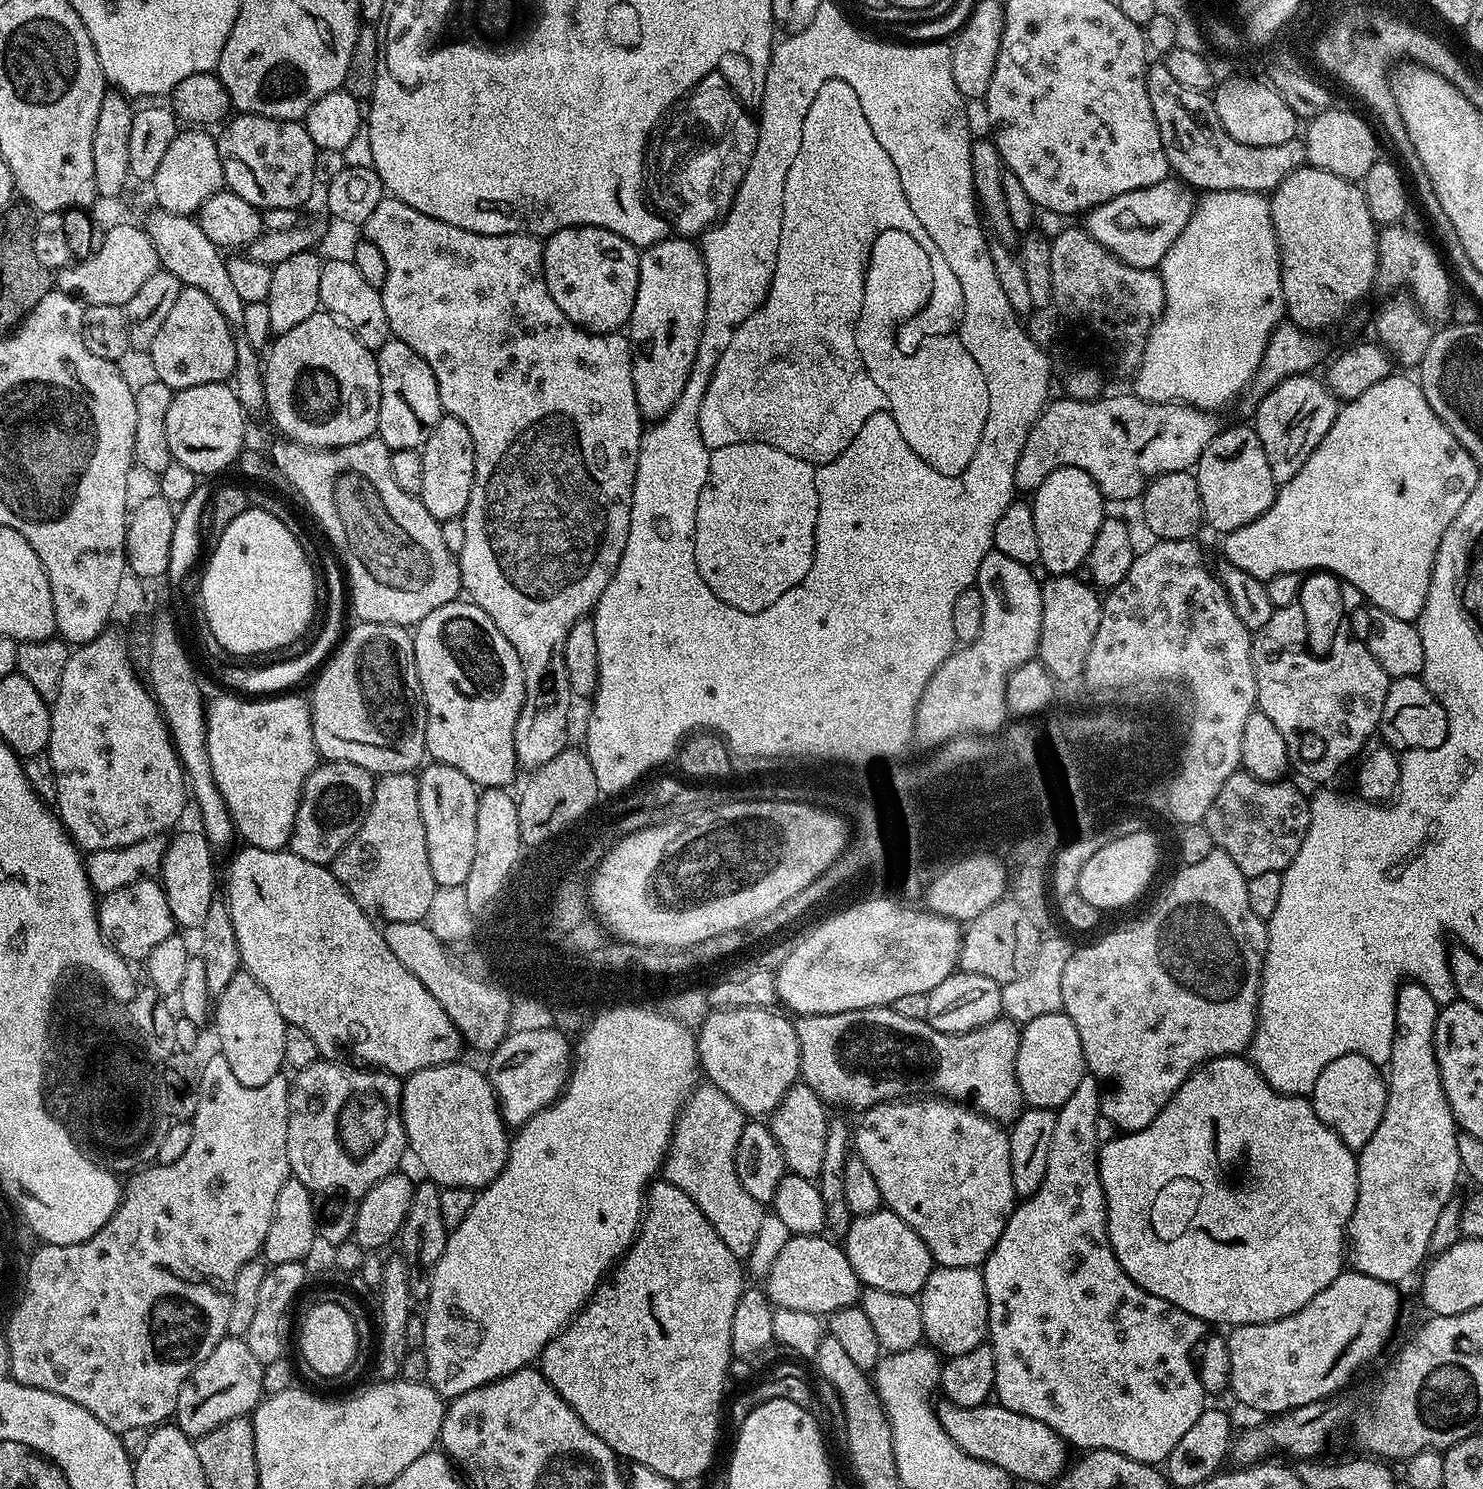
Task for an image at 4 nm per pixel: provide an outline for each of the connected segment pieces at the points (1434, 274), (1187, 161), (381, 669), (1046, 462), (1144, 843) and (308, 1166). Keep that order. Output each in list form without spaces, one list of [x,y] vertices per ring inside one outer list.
[[[1388,226],[1378,236],[1378,280],[1382,285],[1396,290],[1399,284],[1412,284],[1410,295],[1420,306],[1429,321],[1437,322],[1448,312],[1448,291],[1452,288],[1453,277],[1442,259],[1441,253],[1431,248],[1416,232],[1405,226]]]
[[[1162,62],[1149,63],[1146,86],[1150,94],[1150,106],[1162,134],[1168,167],[1193,189],[1204,192],[1242,190],[1268,194],[1295,168],[1305,163],[1303,139],[1297,138],[1278,146],[1246,146],[1230,138],[1218,118],[1213,97],[1208,92],[1182,86],[1182,82],[1176,81]]]
[[[356,622],[352,629],[349,627],[343,633],[339,642],[339,647],[328,657],[326,663],[319,669],[315,677],[316,685],[312,688],[310,695],[310,707],[312,709],[312,729],[314,730],[314,742],[317,753],[325,761],[337,760],[338,762],[354,762],[354,766],[362,766],[362,770],[371,772],[377,777],[398,774],[399,772],[415,773],[417,769],[425,763],[426,753],[426,706],[424,705],[424,695],[418,682],[418,670],[414,662],[414,642],[413,633],[407,627],[398,624],[370,624],[367,622]]]
[[[1135,394],[1127,395],[1105,395],[1095,400],[1053,399],[1032,425],[1026,446],[1022,446],[1022,454],[1014,470],[1017,489],[1021,493],[1032,494],[1056,468],[1084,468],[1086,474],[1090,474],[1092,481],[1099,486],[1101,496],[1109,501],[1132,500],[1143,493],[1155,476],[1189,471],[1199,460],[1202,450],[1206,450],[1206,446],[1210,446],[1216,436],[1218,425],[1212,417],[1215,415],[1189,404],[1151,404],[1138,399]]]
[[[1145,830],[1129,834],[1126,838],[1114,838],[1082,866],[1076,891],[1086,902],[1101,910],[1124,908],[1134,903],[1136,896],[1143,894],[1144,887],[1155,878],[1156,863],[1160,860],[1160,848],[1150,832]]]
[[[320,1058],[291,1077],[288,1089],[286,1158],[289,1173],[313,1193],[343,1194],[345,1197],[359,1198],[370,1190],[370,1186],[397,1171],[401,1167],[400,1159],[406,1156],[404,1125],[400,1123],[398,1103],[402,1084],[390,1072],[347,1068],[340,1063],[344,1062]]]

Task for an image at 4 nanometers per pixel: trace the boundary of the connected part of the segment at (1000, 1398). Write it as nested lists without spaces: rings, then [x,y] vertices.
[[[1086,1074],[1078,1082],[1074,1094],[1065,1104],[1060,1105],[1056,1112],[1056,1125],[1054,1138],[1048,1151],[1048,1165],[1046,1174],[1042,1178],[1040,1188],[1033,1196],[1021,1199],[1013,1207],[1010,1218],[994,1246],[982,1265],[984,1274],[984,1289],[988,1299],[988,1335],[987,1343],[990,1345],[996,1363],[996,1387],[994,1396],[1003,1408],[1014,1410],[1018,1414],[1026,1414],[1026,1418],[1034,1418],[1046,1426],[1050,1426],[1073,1449],[1091,1450],[1105,1448],[1114,1450],[1131,1460],[1143,1464],[1160,1466],[1167,1461],[1168,1455],[1178,1446],[1182,1434],[1198,1422],[1198,1418],[1206,1407],[1206,1393],[1200,1376],[1196,1372],[1194,1353],[1206,1335],[1205,1321],[1199,1320],[1194,1314],[1186,1314],[1186,1310],[1178,1310],[1170,1302],[1142,1290],[1122,1270],[1118,1258],[1108,1241],[1108,1211],[1104,1205],[1104,1191],[1100,1185],[1098,1171],[1098,1152],[1092,1148],[1092,1131],[1096,1128],[1098,1113],[1100,1111],[1101,1087],[1095,1076]]]

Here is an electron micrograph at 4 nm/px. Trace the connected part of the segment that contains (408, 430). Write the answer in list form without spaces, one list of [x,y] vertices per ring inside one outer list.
[[[389,338],[383,346],[376,352],[378,362],[378,374],[380,375],[380,409],[378,410],[378,426],[376,431],[386,447],[393,452],[406,450],[407,448],[423,449],[424,443],[434,434],[434,426],[438,426],[442,409],[438,398],[438,382],[434,382],[434,374],[406,342]]]

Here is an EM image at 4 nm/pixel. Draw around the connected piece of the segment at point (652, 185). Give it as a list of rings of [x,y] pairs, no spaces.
[[[719,71],[701,78],[688,95],[660,117],[644,150],[644,182],[651,207],[668,221],[669,229],[677,237],[699,237],[724,219],[750,166],[750,158],[754,158],[759,133],[753,113],[736,99],[736,93]]]

